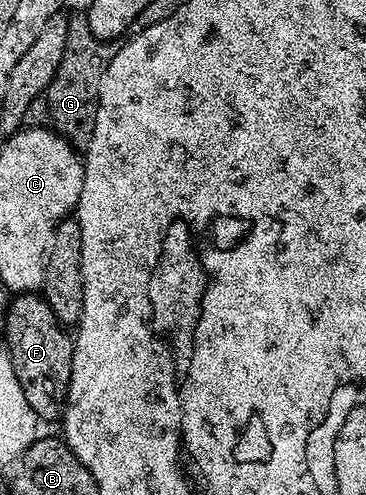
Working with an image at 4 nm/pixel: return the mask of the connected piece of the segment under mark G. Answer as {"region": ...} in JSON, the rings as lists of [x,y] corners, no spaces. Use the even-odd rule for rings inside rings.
{"region":[[[69,18],[66,47],[58,65],[58,73],[54,73],[54,81],[46,85],[44,92],[34,97],[34,105],[26,109],[27,122],[34,127],[49,127],[73,145],[87,144],[96,120],[102,73],[106,73],[106,65],[112,59],[113,50],[111,42],[96,39],[94,33],[90,33],[87,18]]]}

